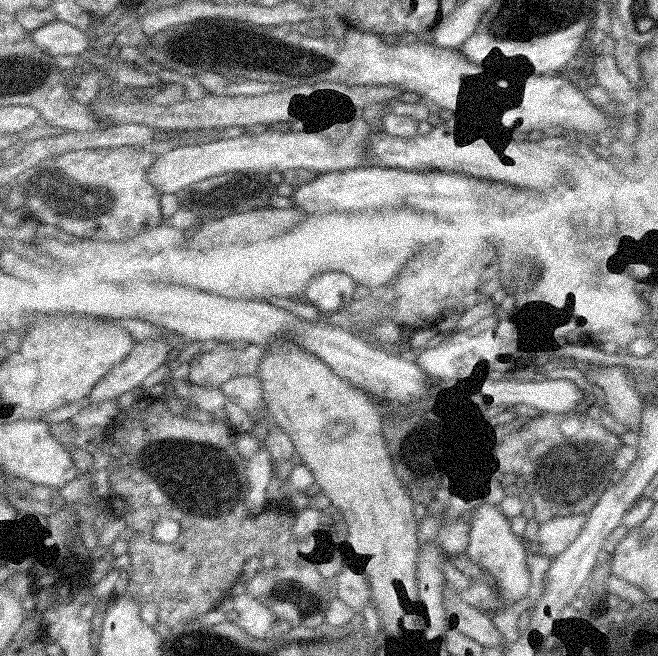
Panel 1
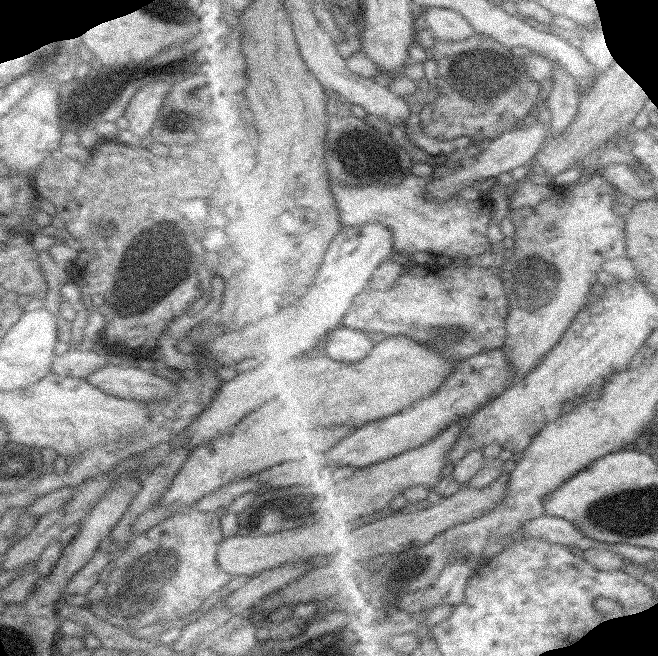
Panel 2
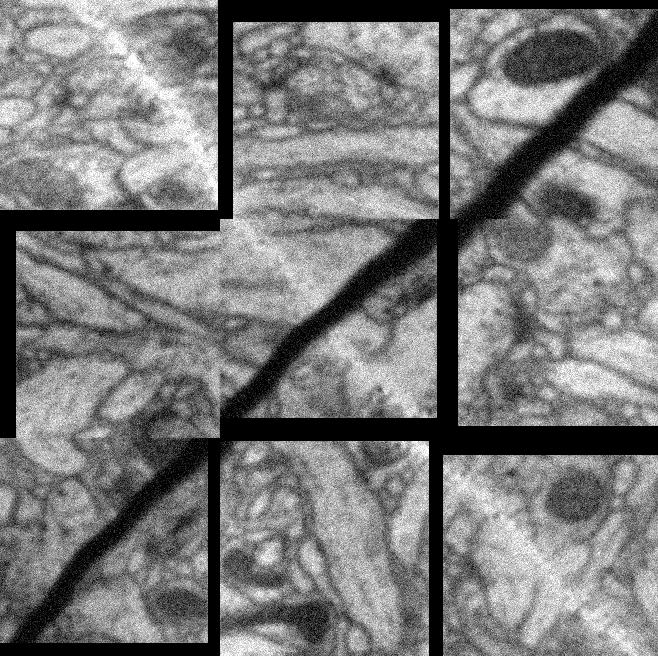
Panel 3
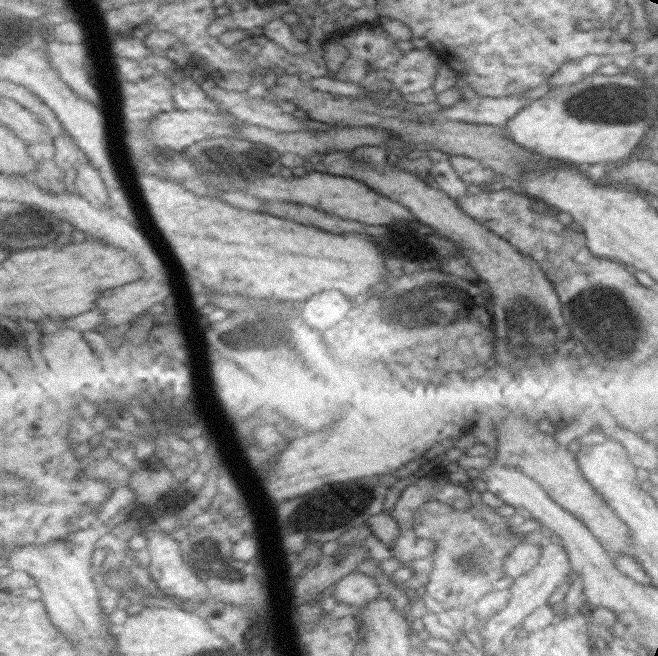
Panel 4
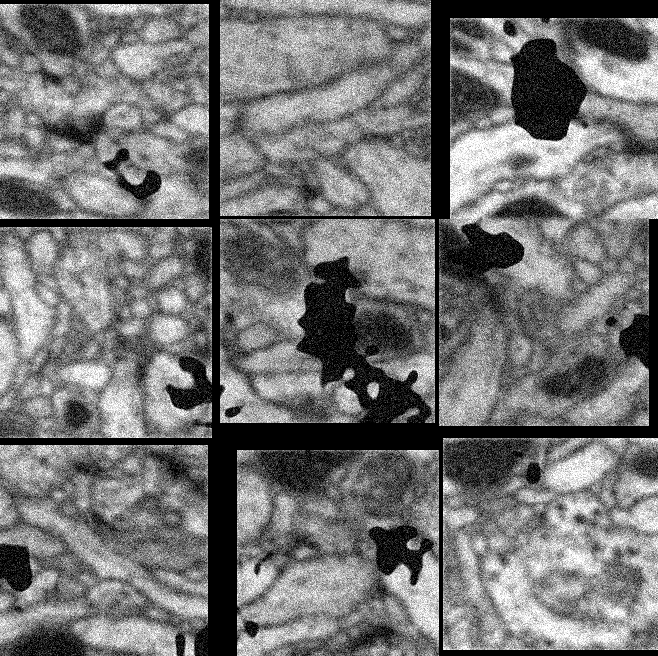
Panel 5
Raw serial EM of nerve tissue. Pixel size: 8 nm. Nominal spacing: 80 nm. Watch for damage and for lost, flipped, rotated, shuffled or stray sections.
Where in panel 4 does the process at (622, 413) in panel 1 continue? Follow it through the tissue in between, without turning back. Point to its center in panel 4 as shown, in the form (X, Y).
(533, 590)

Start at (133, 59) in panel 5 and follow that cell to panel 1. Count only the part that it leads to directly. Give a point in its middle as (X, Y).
(59, 38)

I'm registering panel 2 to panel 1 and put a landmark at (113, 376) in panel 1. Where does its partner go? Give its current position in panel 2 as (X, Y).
(129, 389)

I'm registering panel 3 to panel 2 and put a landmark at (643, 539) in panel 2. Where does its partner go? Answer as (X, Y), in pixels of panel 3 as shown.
(552, 26)

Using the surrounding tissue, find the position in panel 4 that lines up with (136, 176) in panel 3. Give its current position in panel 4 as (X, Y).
(188, 130)

